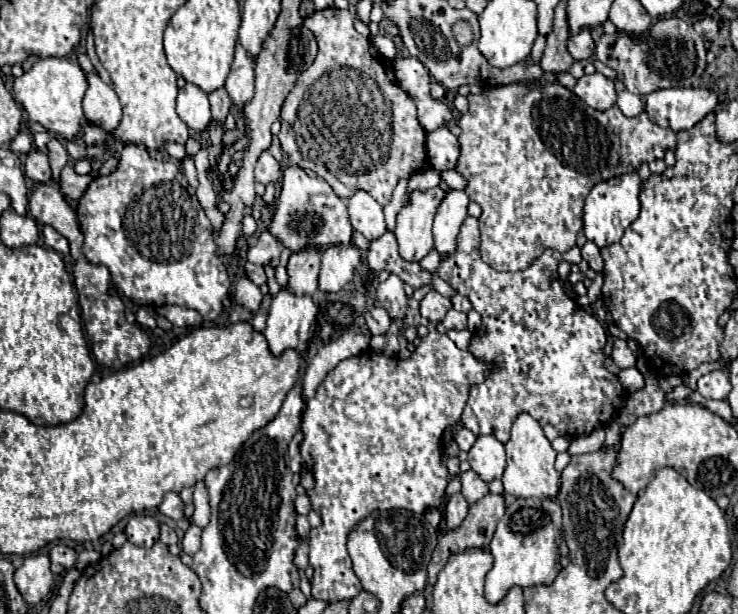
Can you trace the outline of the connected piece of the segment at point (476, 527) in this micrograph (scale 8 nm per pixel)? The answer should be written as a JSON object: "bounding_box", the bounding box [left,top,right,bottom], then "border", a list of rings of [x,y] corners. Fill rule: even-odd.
{"bounding_box":[427,494,505,590],"border":[[[487,494],[483,496],[483,500],[477,500],[475,504],[469,506],[469,514],[467,518],[463,520],[463,524],[459,524],[459,528],[453,528],[453,530],[447,530],[437,546],[435,546],[435,552],[431,556],[431,562],[427,566],[427,590],[435,584],[435,578],[439,574],[439,570],[447,564],[449,556],[455,554],[455,552],[463,552],[467,548],[489,548],[489,542],[493,538],[493,532],[495,532],[495,526],[499,522],[499,518],[503,518],[505,514],[505,496],[503,494]]]}

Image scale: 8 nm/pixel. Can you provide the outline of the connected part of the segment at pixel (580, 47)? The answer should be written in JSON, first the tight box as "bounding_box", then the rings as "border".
{"bounding_box":[569,28,595,60],"border":[[[583,28],[583,32],[569,36],[569,52],[575,60],[583,60],[583,58],[591,58],[595,50],[595,42],[591,38],[591,32],[587,32],[587,28]]]}

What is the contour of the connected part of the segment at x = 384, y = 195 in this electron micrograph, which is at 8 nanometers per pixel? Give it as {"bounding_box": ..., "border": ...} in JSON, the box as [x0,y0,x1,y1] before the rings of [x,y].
{"bounding_box":[279,8,427,206],"border":[[[339,8],[319,10],[303,20],[303,24],[313,32],[319,52],[315,62],[299,76],[285,100],[285,106],[281,108],[279,142],[291,164],[313,170],[317,176],[327,180],[339,198],[351,198],[357,190],[365,190],[381,206],[387,206],[393,188],[401,178],[427,168],[425,130],[417,120],[413,100],[397,82],[391,60],[381,56],[369,38],[355,30],[353,20],[355,16],[351,10]]]}

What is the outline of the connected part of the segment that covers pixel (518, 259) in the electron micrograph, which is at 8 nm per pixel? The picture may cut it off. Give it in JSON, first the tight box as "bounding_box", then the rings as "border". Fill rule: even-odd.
{"bounding_box":[455,80,675,272],"border":[[[543,80],[539,84],[493,86],[481,94],[469,94],[467,100],[469,112],[465,112],[459,120],[463,132],[461,154],[455,170],[467,180],[467,196],[483,208],[483,214],[479,216],[481,258],[495,270],[517,272],[529,268],[545,248],[559,252],[573,248],[575,236],[583,228],[585,198],[595,184],[633,172],[641,162],[663,158],[665,150],[675,148],[675,132],[653,124],[645,114],[625,118],[617,106],[599,112],[583,106],[579,96],[557,82]],[[521,88],[531,90],[521,96]],[[625,136],[635,136],[635,146],[623,144],[623,140],[627,140]]]}

